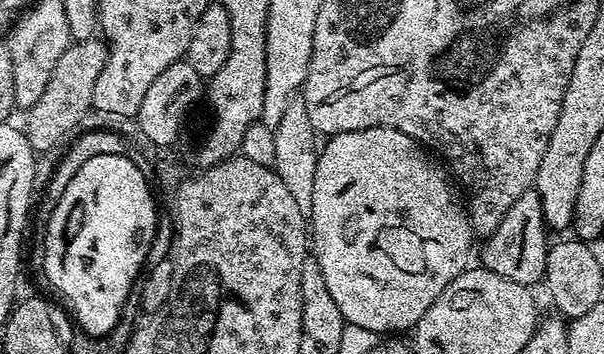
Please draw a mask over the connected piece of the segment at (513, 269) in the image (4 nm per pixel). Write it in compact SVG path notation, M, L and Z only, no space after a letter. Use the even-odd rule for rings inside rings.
M531 189L516 199L515 205L507 209L503 221L499 221L499 227L488 235L481 247L480 266L486 267L491 273L499 273L499 277L507 277L507 281L515 281L519 285L530 288L533 284L544 280L545 266L547 265L548 251L551 246L550 232L545 225L545 218L542 215L542 205L539 201L539 193Z

